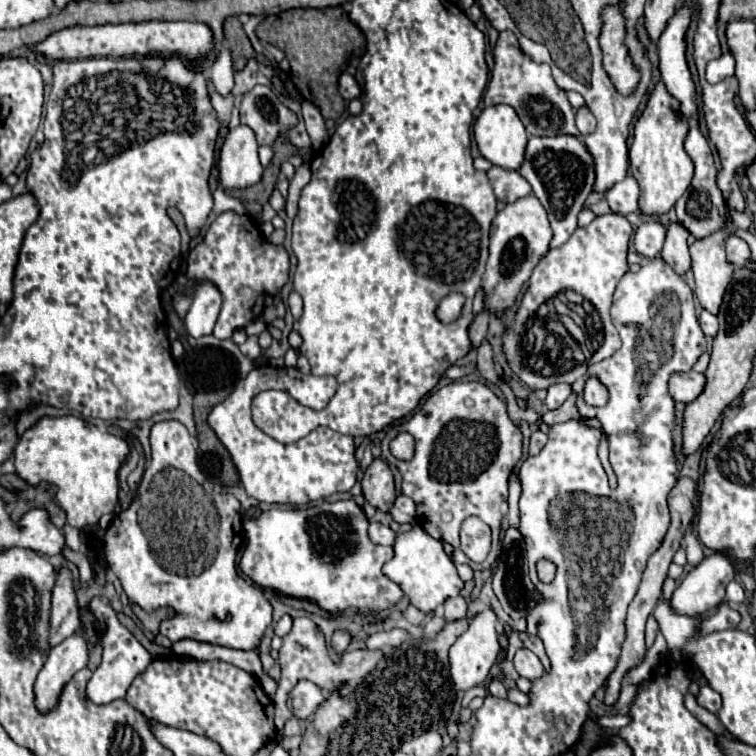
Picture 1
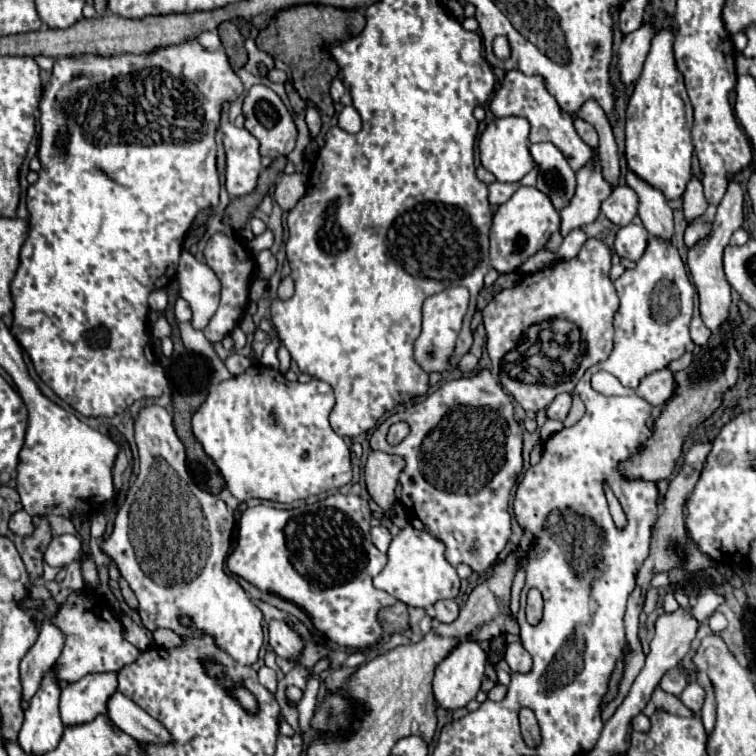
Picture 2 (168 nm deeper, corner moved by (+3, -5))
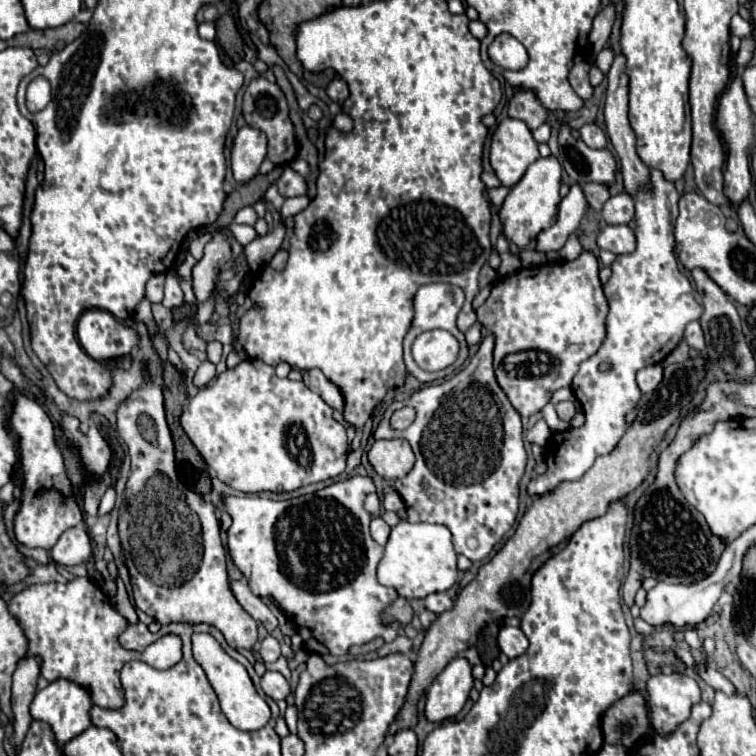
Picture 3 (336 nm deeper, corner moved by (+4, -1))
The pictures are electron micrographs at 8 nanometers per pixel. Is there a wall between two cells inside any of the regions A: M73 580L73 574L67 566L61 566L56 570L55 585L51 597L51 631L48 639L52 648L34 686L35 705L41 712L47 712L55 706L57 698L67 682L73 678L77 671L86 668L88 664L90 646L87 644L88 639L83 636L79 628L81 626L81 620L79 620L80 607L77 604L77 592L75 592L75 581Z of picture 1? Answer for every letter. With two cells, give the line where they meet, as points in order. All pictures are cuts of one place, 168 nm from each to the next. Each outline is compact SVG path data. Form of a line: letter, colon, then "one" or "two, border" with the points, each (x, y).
A: two, border (79, 630), (65, 637), (58, 644), (51, 646)

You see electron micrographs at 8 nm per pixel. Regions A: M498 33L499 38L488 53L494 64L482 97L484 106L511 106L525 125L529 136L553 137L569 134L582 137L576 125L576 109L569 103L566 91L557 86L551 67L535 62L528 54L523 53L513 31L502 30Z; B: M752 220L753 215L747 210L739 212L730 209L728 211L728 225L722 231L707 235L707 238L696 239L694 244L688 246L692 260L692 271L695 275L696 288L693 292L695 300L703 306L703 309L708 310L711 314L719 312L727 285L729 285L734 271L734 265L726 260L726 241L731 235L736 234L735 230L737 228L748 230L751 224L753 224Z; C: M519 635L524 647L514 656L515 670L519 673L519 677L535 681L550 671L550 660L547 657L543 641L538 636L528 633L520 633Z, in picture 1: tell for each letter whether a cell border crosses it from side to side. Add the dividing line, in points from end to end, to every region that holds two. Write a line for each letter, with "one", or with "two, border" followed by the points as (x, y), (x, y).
A: one
B: one
C: two, border (524, 647), (530, 649), (535, 654), (543, 668), (547, 671)

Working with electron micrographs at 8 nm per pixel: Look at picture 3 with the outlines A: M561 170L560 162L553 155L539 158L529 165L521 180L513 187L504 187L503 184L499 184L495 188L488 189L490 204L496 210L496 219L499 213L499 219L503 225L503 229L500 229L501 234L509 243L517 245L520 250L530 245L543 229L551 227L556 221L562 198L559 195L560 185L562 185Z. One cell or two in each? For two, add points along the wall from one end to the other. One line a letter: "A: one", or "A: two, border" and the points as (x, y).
A: two, border (510, 188), (500, 206), (495, 209)

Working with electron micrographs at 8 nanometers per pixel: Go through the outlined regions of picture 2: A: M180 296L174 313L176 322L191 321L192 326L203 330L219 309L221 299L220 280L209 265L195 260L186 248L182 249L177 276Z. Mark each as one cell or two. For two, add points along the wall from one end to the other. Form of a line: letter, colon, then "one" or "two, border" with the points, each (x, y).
A: two, border (179, 297), (188, 304), (191, 310), (191, 320)

